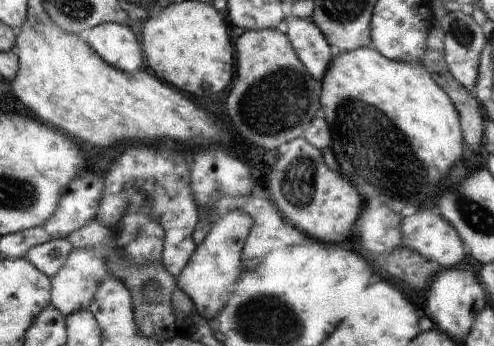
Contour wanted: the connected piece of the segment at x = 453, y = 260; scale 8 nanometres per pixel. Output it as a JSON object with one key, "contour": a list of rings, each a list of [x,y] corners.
{"contour":[[[428,208],[420,210],[419,213],[412,214],[411,217],[402,218],[403,242],[402,246],[411,248],[420,255],[425,256],[432,262],[444,268],[454,268],[462,262],[464,258],[464,243],[458,231],[442,216],[434,216],[428,212]]]}

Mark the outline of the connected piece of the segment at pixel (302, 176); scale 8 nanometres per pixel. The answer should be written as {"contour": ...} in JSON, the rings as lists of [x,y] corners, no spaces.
{"contour":[[[296,138],[288,144],[288,150],[281,154],[274,165],[274,172],[270,178],[272,192],[270,201],[275,203],[283,218],[303,231],[308,239],[316,239],[323,243],[342,242],[352,224],[360,214],[362,200],[356,188],[338,172],[332,172],[322,158],[322,152],[310,146],[304,138]]]}

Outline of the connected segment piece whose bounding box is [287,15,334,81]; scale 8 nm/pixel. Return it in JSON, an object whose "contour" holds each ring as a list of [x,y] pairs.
{"contour":[[[291,15],[288,18],[287,37],[291,39],[291,45],[308,72],[320,81],[334,56],[331,43],[327,41],[323,31],[311,17]]]}

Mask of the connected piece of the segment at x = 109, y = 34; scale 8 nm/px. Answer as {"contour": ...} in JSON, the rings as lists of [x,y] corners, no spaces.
{"contour":[[[102,23],[78,37],[84,39],[110,66],[129,75],[136,73],[142,64],[140,44],[128,25]]]}

